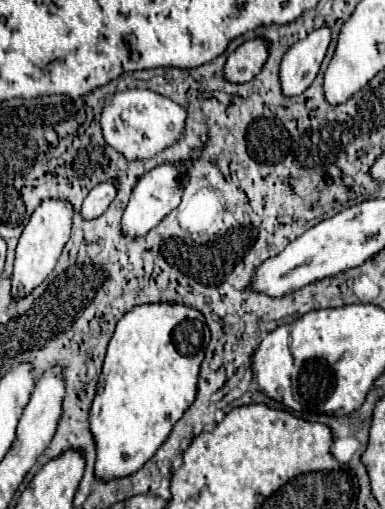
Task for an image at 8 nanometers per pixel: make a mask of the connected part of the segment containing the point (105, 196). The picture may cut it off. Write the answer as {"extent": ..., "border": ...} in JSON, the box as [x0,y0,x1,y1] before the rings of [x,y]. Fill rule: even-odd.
{"extent":[82,179,118,219],"border":[[[116,179],[104,181],[104,183],[96,185],[88,193],[88,197],[84,199],[84,203],[82,203],[82,217],[84,219],[94,219],[94,217],[102,215],[108,209],[108,205],[112,203],[112,199],[116,197],[116,189],[118,189]]]}

